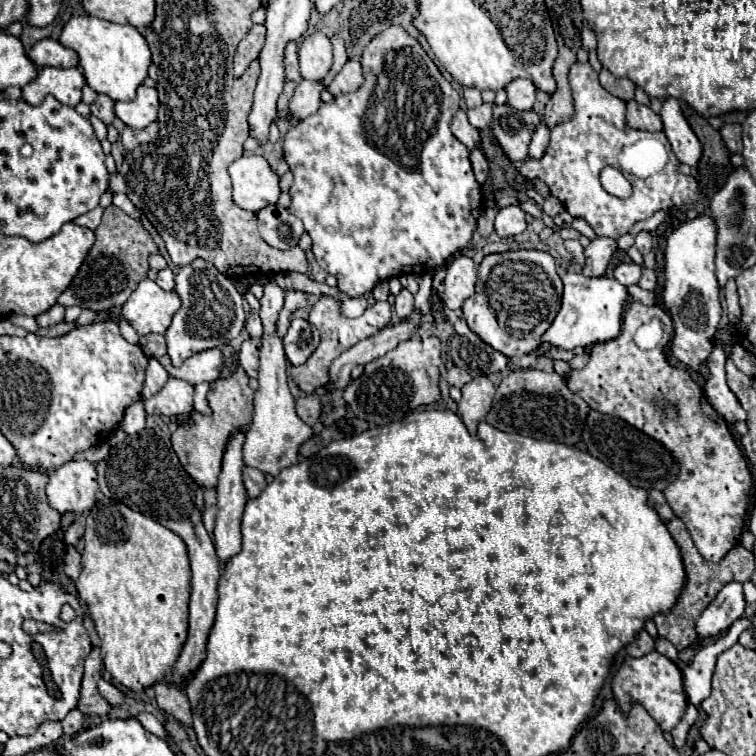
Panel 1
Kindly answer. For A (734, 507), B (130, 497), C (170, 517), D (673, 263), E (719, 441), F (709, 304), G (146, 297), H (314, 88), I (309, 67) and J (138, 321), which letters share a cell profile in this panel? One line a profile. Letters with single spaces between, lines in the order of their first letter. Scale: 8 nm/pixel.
A E
B C
D F
G J
H
I

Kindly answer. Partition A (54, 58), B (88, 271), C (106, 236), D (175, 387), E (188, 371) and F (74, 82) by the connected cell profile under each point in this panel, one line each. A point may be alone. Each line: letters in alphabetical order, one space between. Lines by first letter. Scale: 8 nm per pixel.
A
B C
D
E
F

